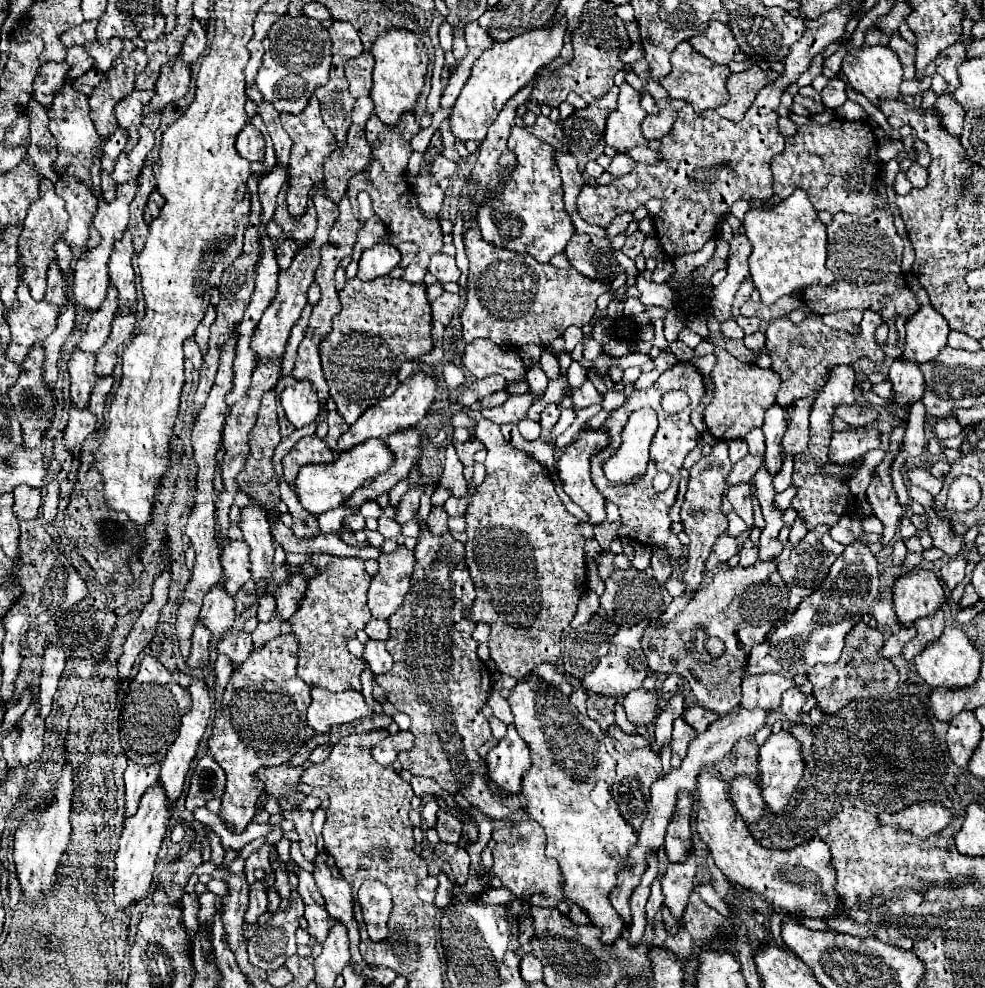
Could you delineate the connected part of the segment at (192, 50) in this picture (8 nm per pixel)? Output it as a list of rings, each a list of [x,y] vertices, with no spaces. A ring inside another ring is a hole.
[[[194,20],[194,22],[192,22],[192,30],[190,30],[190,34],[186,36],[184,46],[182,46],[178,58],[180,58],[184,64],[192,66],[192,64],[196,64],[196,62],[200,60],[204,48],[206,48],[206,32],[204,32],[202,24],[198,24],[198,20]]]

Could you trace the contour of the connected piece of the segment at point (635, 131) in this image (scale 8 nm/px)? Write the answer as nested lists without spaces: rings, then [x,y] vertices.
[[[624,82],[620,86],[618,106],[606,120],[606,144],[612,146],[618,154],[624,154],[634,146],[648,146],[648,140],[644,140],[640,132],[640,124],[646,116],[646,110],[640,106],[640,94]]]

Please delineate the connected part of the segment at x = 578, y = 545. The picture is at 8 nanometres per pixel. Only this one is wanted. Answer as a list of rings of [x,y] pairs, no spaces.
[[[468,406],[462,408],[476,422],[476,440],[480,440],[486,450],[486,480],[476,488],[468,508],[466,508],[466,566],[476,586],[476,600],[472,606],[472,616],[490,624],[492,632],[488,638],[490,656],[496,660],[500,672],[524,678],[538,664],[556,664],[560,660],[562,632],[572,622],[576,614],[578,600],[586,588],[586,558],[584,558],[584,538],[576,530],[576,518],[562,506],[554,492],[554,482],[550,472],[522,450],[514,450],[504,442],[500,426],[482,418],[478,410]]]

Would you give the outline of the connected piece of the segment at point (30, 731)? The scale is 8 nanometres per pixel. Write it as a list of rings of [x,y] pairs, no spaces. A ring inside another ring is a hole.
[[[30,706],[20,720],[20,734],[10,734],[4,740],[4,758],[8,768],[28,768],[36,764],[42,756],[42,738],[44,738],[44,720],[38,718],[38,710]]]

